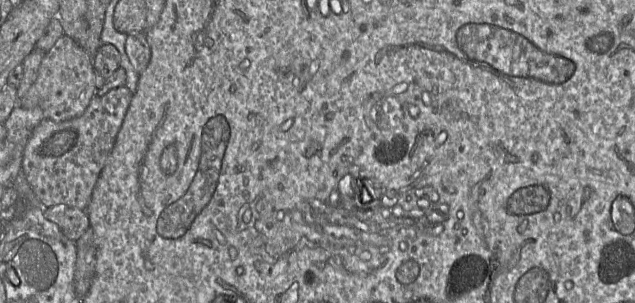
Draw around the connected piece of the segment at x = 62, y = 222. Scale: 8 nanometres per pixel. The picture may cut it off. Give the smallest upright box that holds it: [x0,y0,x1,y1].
[44,204,90,242]

